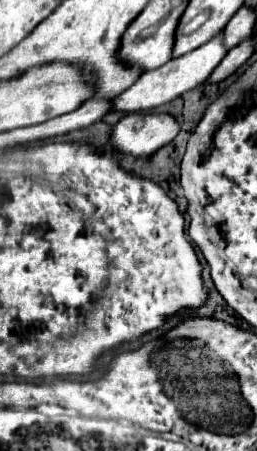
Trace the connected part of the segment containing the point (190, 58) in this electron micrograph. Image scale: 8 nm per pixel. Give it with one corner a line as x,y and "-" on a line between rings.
219,32
219,36
211,38
207,44
195,48
193,52
181,58
173,58
171,62
167,62
163,68
157,70
155,108
207,82
211,72
225,56
227,48
223,44
223,32

